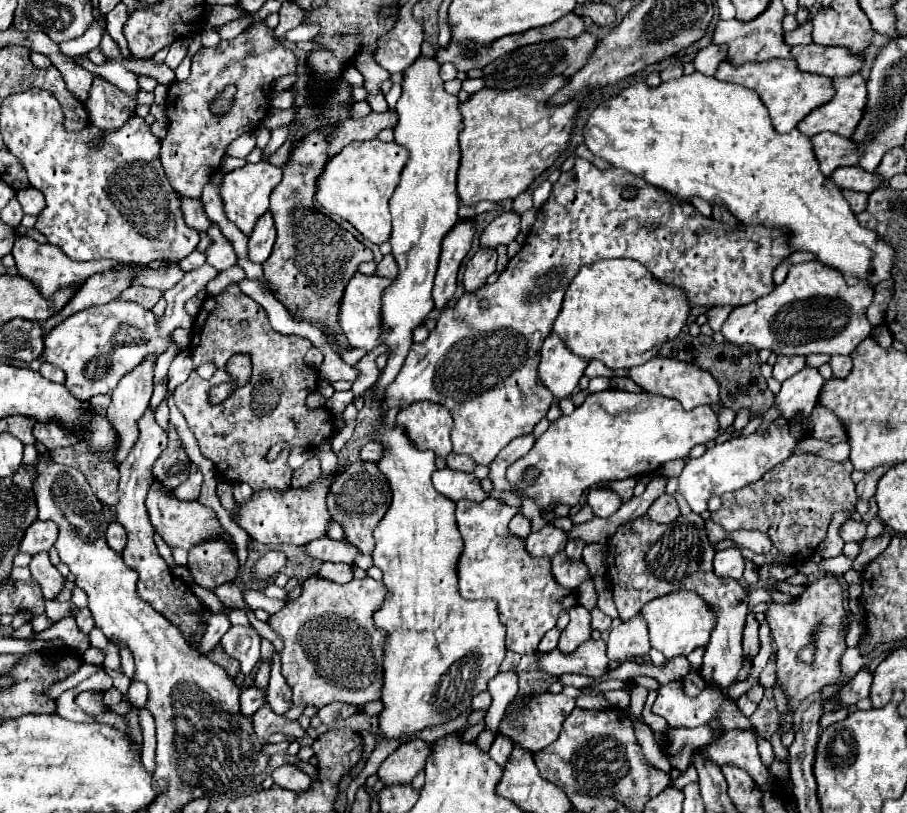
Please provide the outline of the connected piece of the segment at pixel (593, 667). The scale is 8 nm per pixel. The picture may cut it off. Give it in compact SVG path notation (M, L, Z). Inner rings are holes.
M586 641L578 653L562 655L560 651L552 651L550 655L540 655L540 667L546 673L562 675L562 673L578 673L592 679L600 679L608 671L608 657L604 653L604 641Z

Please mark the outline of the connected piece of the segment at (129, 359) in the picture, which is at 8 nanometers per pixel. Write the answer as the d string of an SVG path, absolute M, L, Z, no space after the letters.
M204 263L200 269L194 269L190 273L184 275L184 279L177 283L172 289L164 292L163 297L166 300L165 313L161 319L157 319L144 307L140 307L134 301L120 301L116 299L114 303L106 303L106 305L98 305L98 307L88 307L84 311L78 311L74 315L70 315L68 319L60 321L56 327L52 327L50 331L44 333L44 359L52 365L56 365L58 369L62 369L66 373L66 389L76 395L82 401L88 401L94 395L100 393L112 393L114 387L118 385L118 381L132 371L138 363L142 363L142 359L150 353L160 355L166 345L170 343L170 335L172 331L179 327L192 327L192 317L186 313L184 303L188 299L194 297L198 291L202 291L208 285L208 279L216 277L216 269L208 263Z

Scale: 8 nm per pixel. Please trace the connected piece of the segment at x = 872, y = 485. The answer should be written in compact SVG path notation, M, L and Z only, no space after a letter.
M880 465L880 467L868 471L866 477L856 485L856 493L858 493L858 497L862 497L862 499L870 499L870 497L876 493L878 479L880 479L888 469L890 469L890 465Z

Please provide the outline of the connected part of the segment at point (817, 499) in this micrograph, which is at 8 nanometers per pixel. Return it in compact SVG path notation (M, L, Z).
M812 453L792 455L786 459L786 463L780 463L774 471L768 471L758 483L752 483L742 491L722 495L722 507L712 513L712 521L722 525L728 533L736 529L758 529L774 535L770 551L772 559L750 553L748 549L740 549L742 555L758 567L770 563L802 565L824 541L832 515L842 509L854 511L856 493L854 481L850 479L852 471L854 467L850 461L836 463Z

